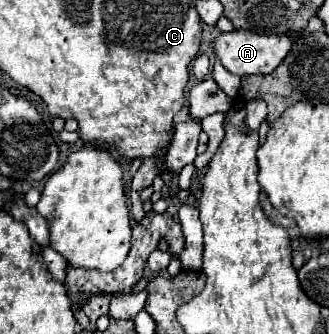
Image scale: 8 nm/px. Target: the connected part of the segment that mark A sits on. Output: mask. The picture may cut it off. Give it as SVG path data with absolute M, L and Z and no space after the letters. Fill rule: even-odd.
M233 30L227 34L221 34L215 40L215 54L219 56L221 64L237 76L251 76L251 74L271 74L281 62L283 58L289 54L289 50L293 48L295 38L293 36L269 36L269 34L259 34L253 30Z

